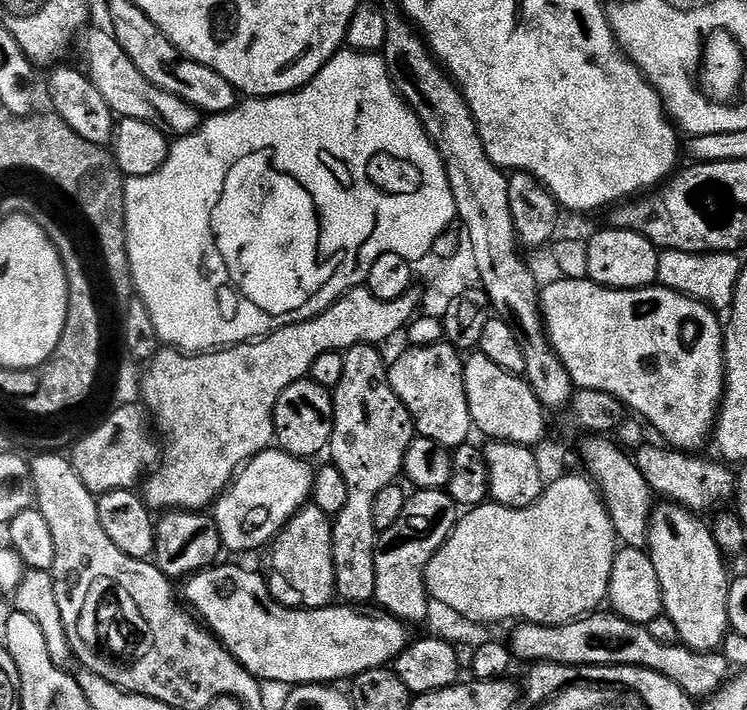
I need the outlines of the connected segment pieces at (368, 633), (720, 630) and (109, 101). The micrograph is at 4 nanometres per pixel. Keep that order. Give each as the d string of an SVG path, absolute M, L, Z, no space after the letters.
M222 564L187 577L182 600L220 645L261 682L287 686L348 682L366 670L389 667L410 643L404 621L383 611L368 612L372 610L360 606L290 608L272 595L265 577Z
M660 502L655 505L652 514L652 529L648 535L647 555L652 557L654 570L658 570L658 582L662 590L664 603L663 615L674 622L674 630L680 635L679 643L691 652L712 654L723 645L725 636L729 635L728 622L728 590L730 575L724 569L726 563L716 539L712 537L711 527L699 520L699 515L693 514L676 503Z
M111 31L83 33L84 41L80 44L80 52L88 59L86 75L90 83L97 88L105 99L105 104L117 117L126 120L146 120L156 122L165 133L179 138L196 131L202 123L202 113L199 109L188 105L172 94L156 89L154 85L139 73L134 62L122 50Z

